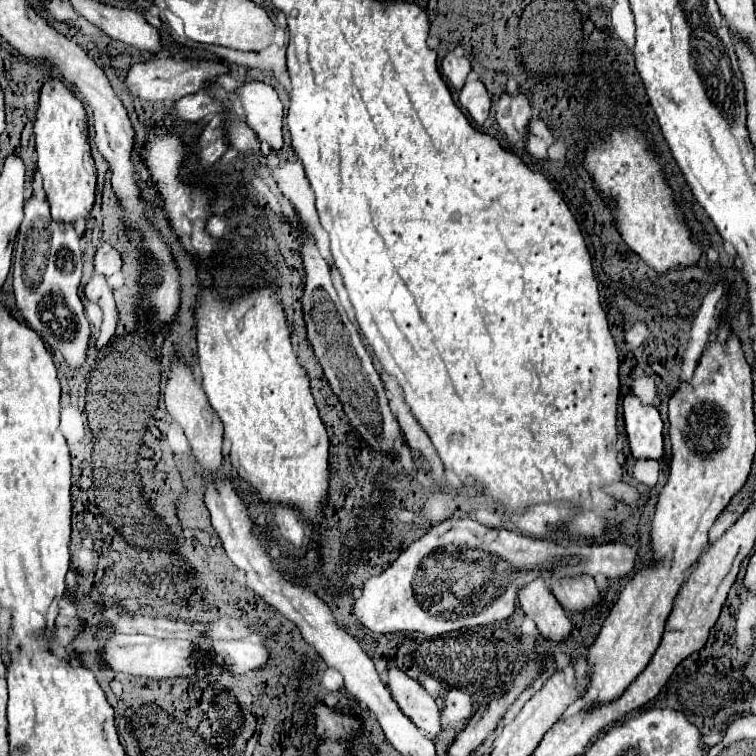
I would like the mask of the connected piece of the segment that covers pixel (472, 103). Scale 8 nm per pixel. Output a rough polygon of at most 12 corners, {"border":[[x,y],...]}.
{"border":[[467,81],[459,103],[477,125],[489,117],[491,99],[481,81]]}

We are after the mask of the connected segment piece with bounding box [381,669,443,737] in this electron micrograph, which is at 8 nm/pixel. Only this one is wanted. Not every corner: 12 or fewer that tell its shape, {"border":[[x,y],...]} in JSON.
{"border":[[401,669],[381,673],[399,709],[429,737],[441,733],[435,699]]}

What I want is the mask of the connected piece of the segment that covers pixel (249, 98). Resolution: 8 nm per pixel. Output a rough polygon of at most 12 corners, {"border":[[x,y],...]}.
{"border":[[255,81],[237,95],[247,125],[275,151],[283,147],[283,105]]}

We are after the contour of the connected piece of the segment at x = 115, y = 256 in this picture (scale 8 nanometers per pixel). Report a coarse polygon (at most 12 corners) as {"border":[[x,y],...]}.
{"border":[[109,243],[95,253],[95,273],[111,277],[121,269],[121,257]]}

